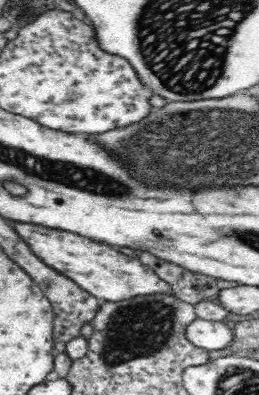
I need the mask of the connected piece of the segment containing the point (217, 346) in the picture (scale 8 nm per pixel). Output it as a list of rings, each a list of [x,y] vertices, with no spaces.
[[[195,318],[195,322],[187,328],[187,340],[197,348],[215,352],[227,348],[235,340],[235,334],[223,322],[207,322]]]

